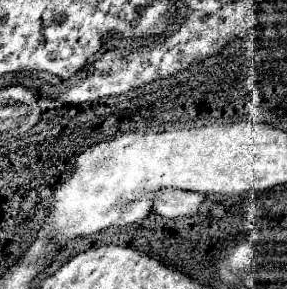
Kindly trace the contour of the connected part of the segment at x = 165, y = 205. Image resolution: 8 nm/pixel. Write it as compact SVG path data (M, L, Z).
M162 189L156 193L154 199L154 213L176 219L176 217L192 217L198 213L198 207L208 195L180 191L180 189Z

